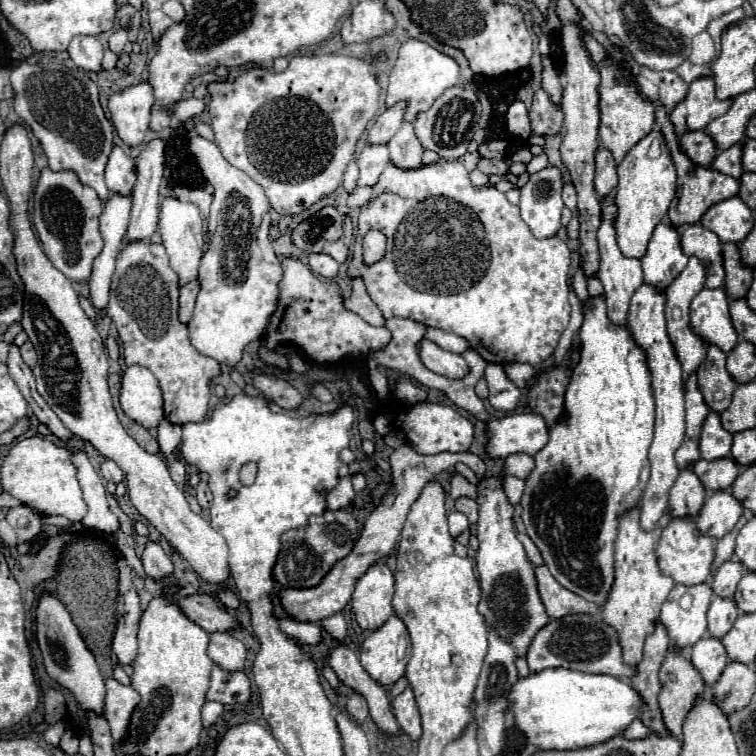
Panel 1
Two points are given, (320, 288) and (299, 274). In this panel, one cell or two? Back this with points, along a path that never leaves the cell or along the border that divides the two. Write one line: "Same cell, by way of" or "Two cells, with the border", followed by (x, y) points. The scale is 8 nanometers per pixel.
Same cell, by way of (310, 279)

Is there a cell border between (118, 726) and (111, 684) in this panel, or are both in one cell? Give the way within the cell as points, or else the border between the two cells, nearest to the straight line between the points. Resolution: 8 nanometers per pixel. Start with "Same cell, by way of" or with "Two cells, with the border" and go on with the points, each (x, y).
Same cell, by way of (113, 718)

